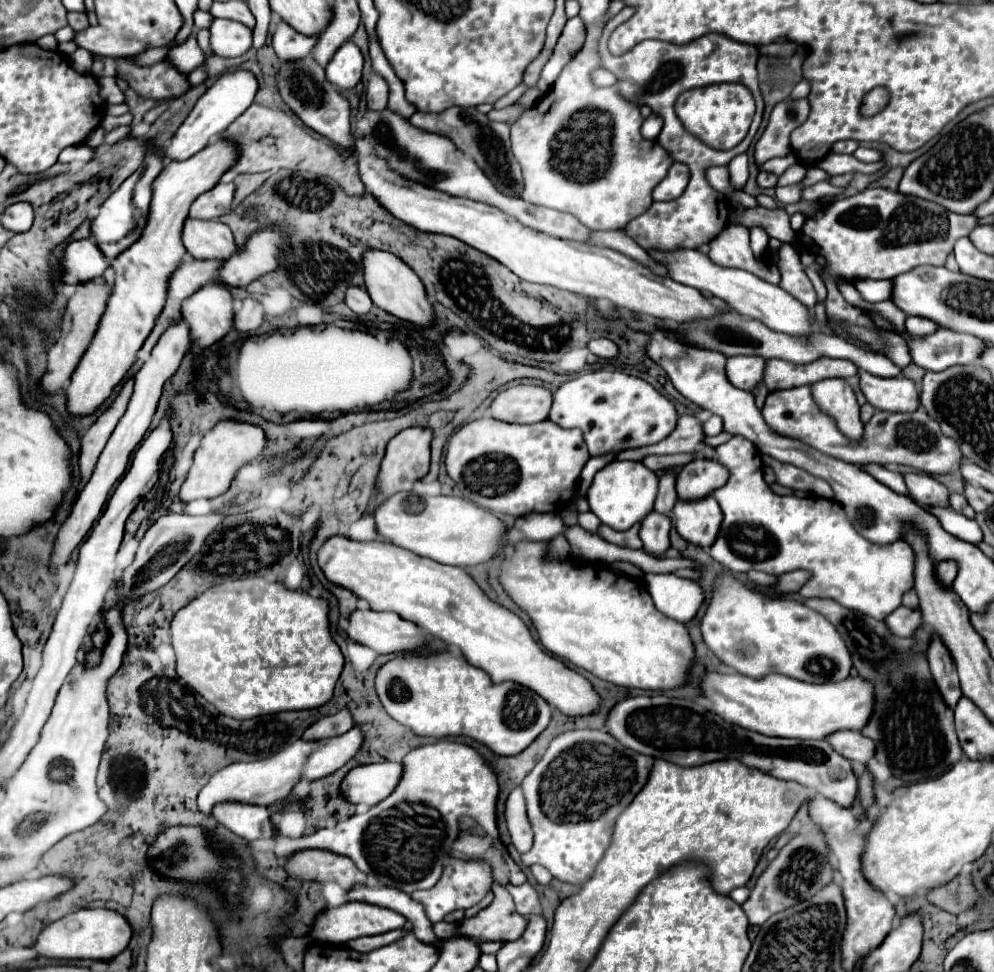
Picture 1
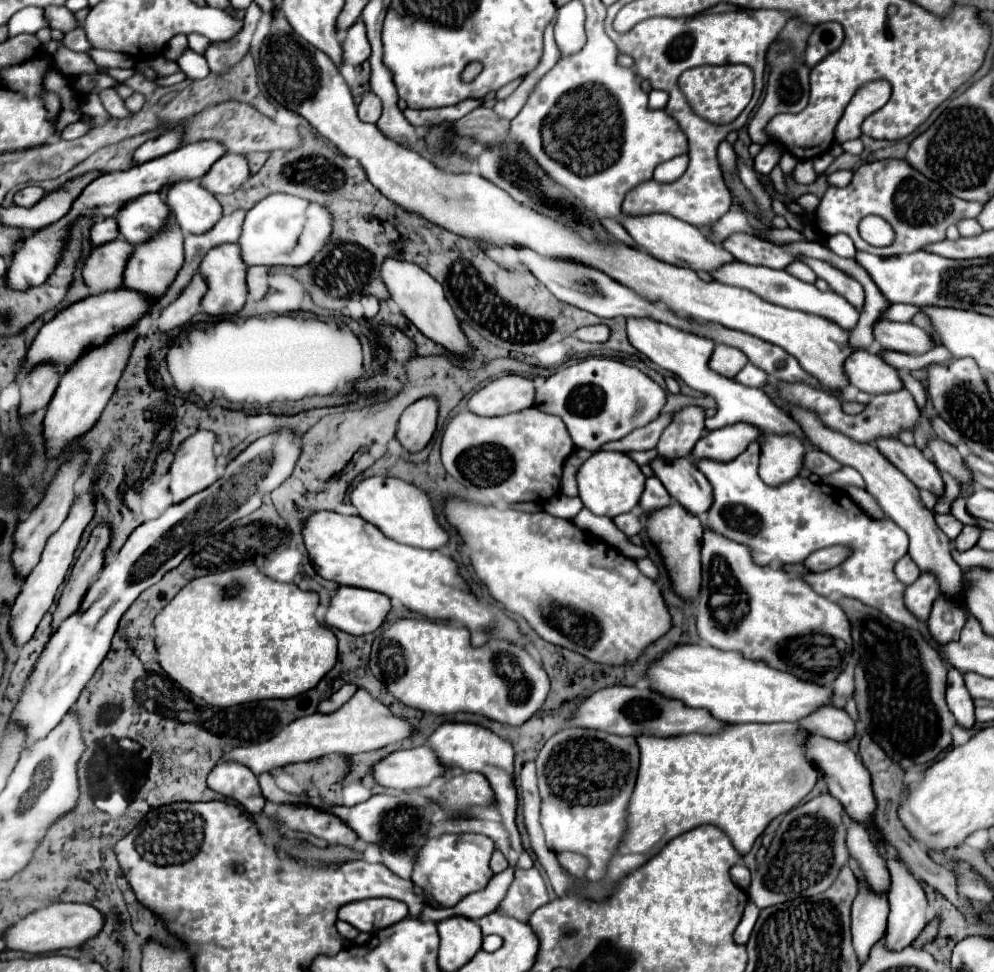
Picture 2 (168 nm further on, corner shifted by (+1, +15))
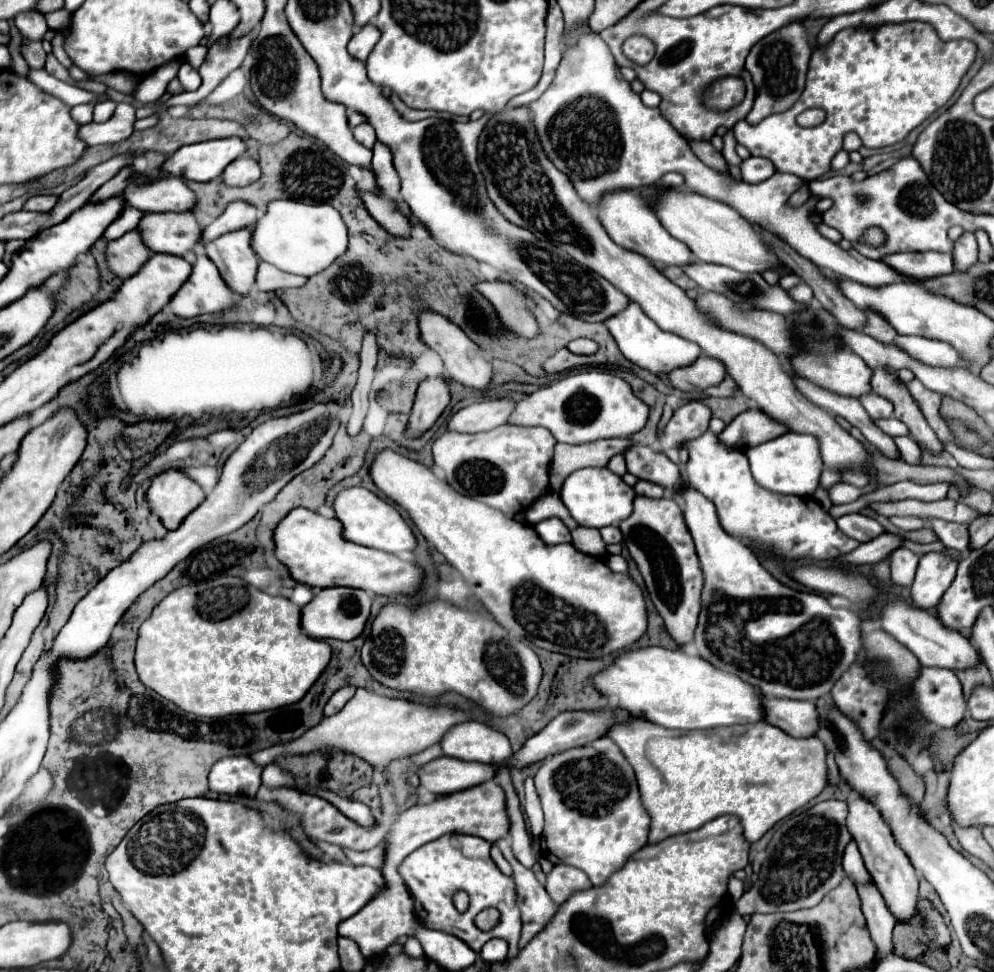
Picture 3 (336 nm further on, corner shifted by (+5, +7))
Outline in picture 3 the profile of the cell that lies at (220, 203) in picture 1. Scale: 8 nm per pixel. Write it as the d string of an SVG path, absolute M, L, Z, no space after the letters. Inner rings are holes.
M242 156L242 158L234 160L232 164L228 164L222 174L226 184L230 184L230 186L248 186L248 184L256 182L258 176L262 176L260 164L258 164L258 160L248 158L248 156Z

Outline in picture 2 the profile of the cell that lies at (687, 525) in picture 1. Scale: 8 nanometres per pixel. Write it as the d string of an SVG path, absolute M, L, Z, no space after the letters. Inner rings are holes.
M656 458L650 462L650 466L654 468L668 494L676 498L676 502L684 510L694 516L702 516L712 508L714 494L710 482L688 458L678 458L672 464L666 464L666 460Z

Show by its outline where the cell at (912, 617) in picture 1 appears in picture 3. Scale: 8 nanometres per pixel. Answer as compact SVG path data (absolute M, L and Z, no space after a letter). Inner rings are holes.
M928 552L920 556L916 578L912 582L910 594L918 608L934 608L942 594L948 590L956 576L958 560L944 552Z

